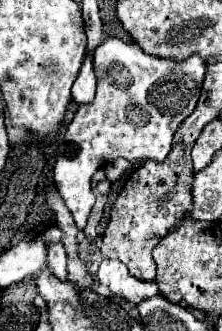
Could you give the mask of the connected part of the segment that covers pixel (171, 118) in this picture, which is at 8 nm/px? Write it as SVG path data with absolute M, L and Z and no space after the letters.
M110 37L94 51L94 73L98 79L96 97L76 111L54 167L56 187L74 215L78 229L86 227L95 204L92 175L98 169L118 157L130 163L144 159L164 161L168 157L174 133L188 117L188 89L198 89L198 81L202 87L206 61L198 55L186 57L184 61L162 59L144 53L134 41Z

